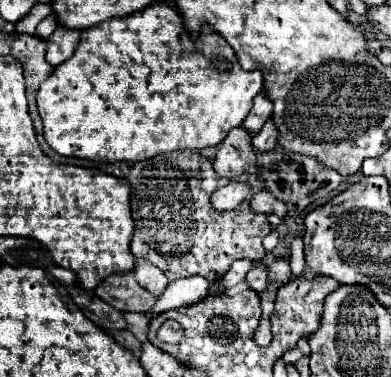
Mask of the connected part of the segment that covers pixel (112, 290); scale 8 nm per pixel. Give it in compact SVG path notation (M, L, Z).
M132 271L128 273L112 273L108 275L94 293L106 301L108 305L120 309L120 311L142 311L150 313L150 309L156 303L156 295L148 293L148 289L142 289L136 279L132 277Z

